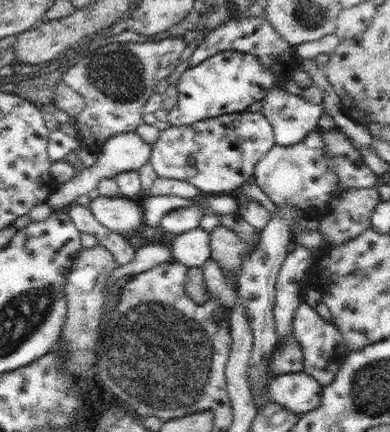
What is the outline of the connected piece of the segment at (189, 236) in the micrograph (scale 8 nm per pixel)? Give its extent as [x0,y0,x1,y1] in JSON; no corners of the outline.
[169,226,211,267]

